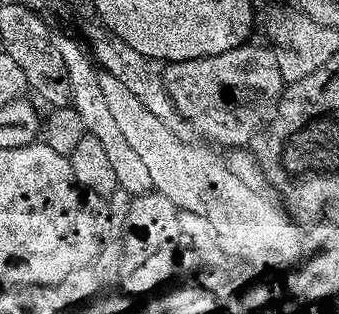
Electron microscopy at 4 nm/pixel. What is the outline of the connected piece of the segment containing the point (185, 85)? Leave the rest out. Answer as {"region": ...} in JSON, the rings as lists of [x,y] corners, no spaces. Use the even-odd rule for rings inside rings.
{"region":[[[242,45],[235,49],[227,49],[227,53],[208,55],[202,59],[188,59],[165,63],[163,74],[165,88],[175,105],[178,116],[186,119],[201,135],[210,139],[213,145],[222,143],[225,149],[241,149],[261,130],[263,124],[272,116],[283,95],[281,66],[277,60],[276,50],[272,46],[249,47]]]}

